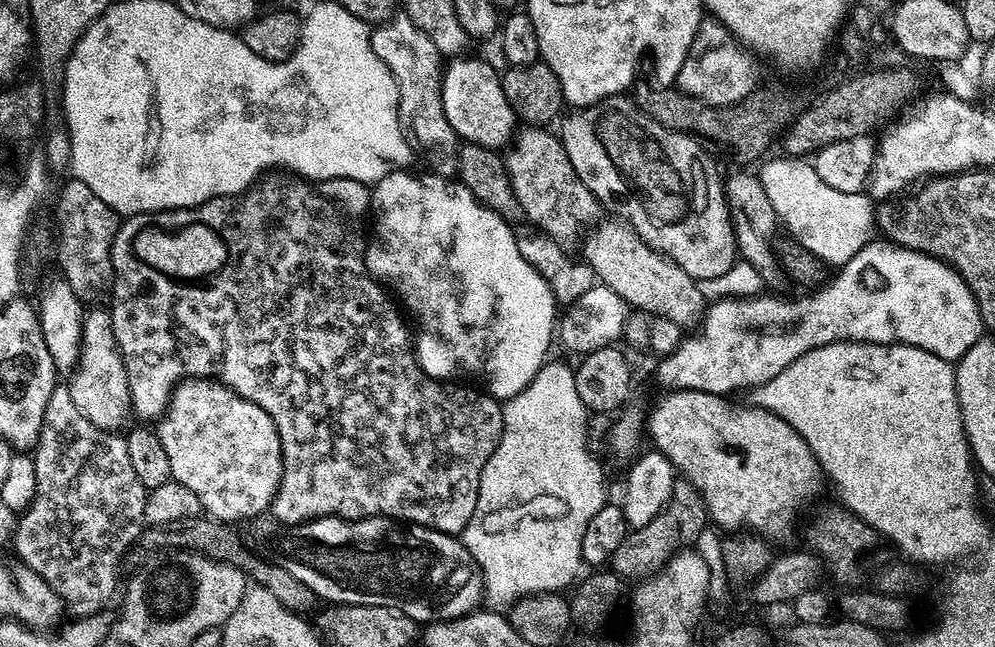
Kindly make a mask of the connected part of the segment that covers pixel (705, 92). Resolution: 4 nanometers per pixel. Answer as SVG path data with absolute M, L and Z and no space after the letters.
M714 18L701 21L699 33L691 44L689 58L679 71L675 87L681 92L705 100L708 105L736 104L755 91L753 57L741 48L724 26Z

